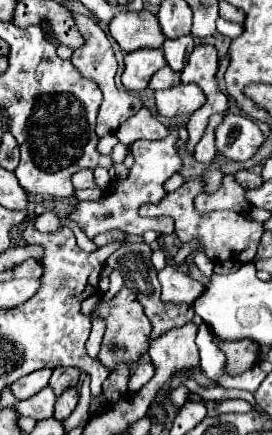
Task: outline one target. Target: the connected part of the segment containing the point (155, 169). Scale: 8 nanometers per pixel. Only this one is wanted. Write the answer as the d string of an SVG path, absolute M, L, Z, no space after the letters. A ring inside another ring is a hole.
M174 124L168 128L168 136L162 140L136 140L132 144L134 154L134 166L130 168L130 176L124 182L112 182L106 194L96 202L78 202L74 206L74 212L70 214L72 220L76 220L88 238L94 238L106 230L122 230L126 234L138 234L142 236L146 230L154 230L156 234L172 234L174 222L172 218L142 218L138 214L138 206L146 202L159 202L164 196L162 184L180 170L182 160L174 150L174 142L178 140L180 126Z

